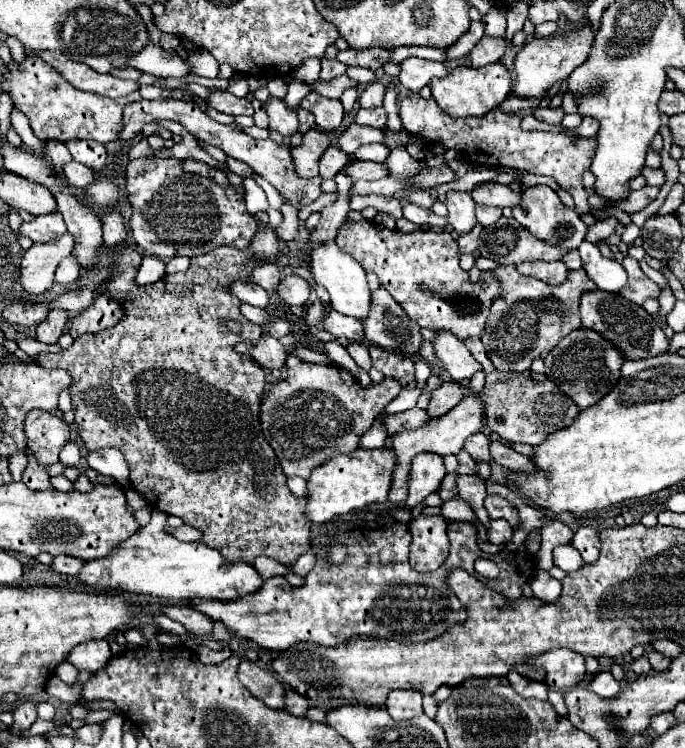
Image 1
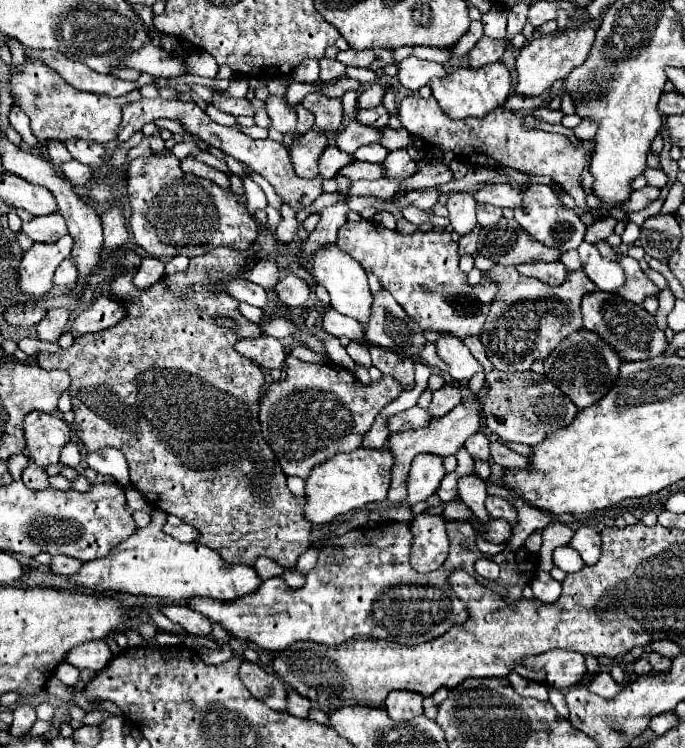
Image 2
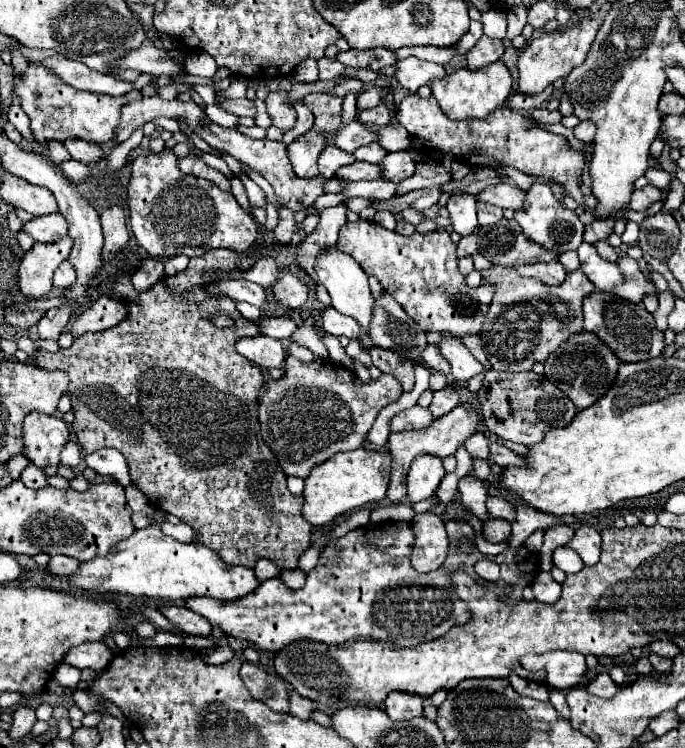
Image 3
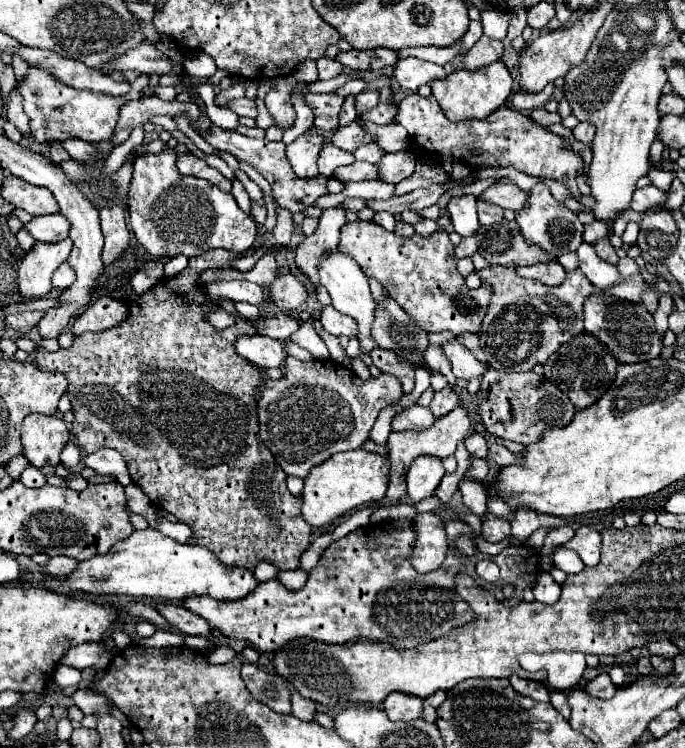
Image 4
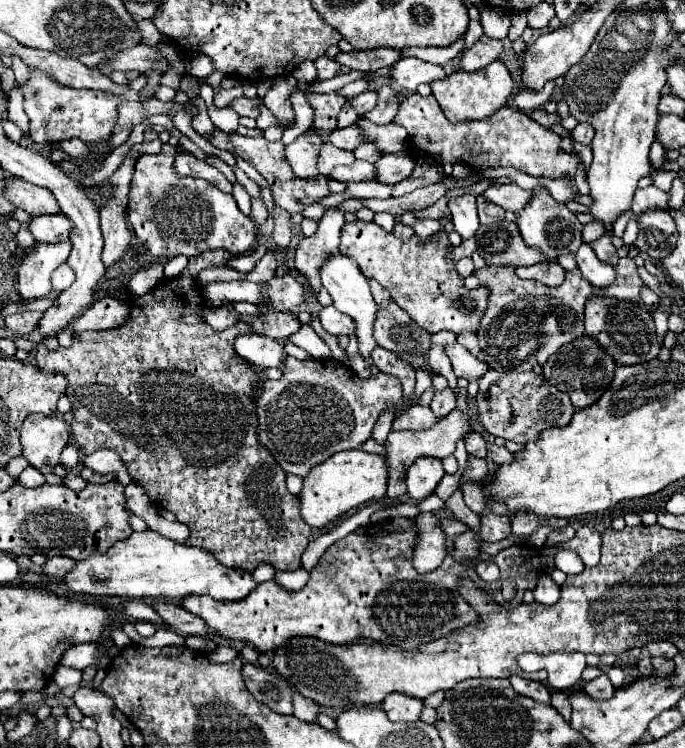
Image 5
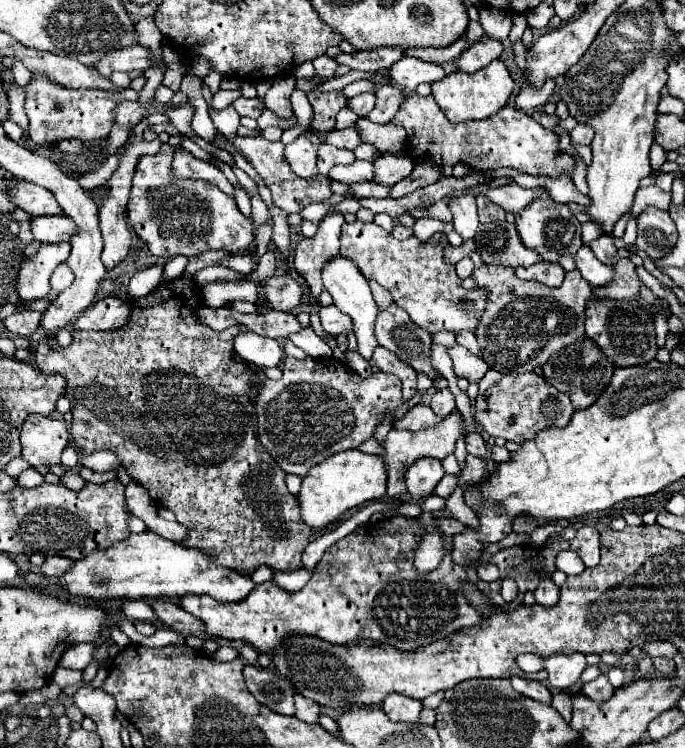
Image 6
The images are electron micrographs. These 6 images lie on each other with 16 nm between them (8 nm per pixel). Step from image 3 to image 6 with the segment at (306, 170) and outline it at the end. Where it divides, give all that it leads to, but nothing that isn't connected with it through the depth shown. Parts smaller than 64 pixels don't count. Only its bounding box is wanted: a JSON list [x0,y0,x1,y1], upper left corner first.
[284,130,322,178]

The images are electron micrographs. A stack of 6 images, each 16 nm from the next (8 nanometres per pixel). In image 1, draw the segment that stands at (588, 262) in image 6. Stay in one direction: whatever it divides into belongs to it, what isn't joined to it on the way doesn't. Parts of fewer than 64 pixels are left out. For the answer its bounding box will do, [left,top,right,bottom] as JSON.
[578,240,626,292]

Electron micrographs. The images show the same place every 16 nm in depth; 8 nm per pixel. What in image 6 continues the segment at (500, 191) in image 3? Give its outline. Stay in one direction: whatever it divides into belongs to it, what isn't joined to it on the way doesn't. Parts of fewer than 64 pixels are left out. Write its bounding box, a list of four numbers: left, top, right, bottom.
[486,182,548,214]

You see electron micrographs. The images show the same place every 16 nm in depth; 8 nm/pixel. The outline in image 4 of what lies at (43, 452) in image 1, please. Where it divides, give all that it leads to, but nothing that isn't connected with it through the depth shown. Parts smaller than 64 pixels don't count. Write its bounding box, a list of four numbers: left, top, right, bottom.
[22,414,70,468]

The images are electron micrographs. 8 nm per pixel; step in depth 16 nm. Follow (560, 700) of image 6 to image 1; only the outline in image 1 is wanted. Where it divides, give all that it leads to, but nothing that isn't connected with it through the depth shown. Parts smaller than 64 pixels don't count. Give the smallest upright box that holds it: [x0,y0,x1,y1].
[548,690,568,716]

